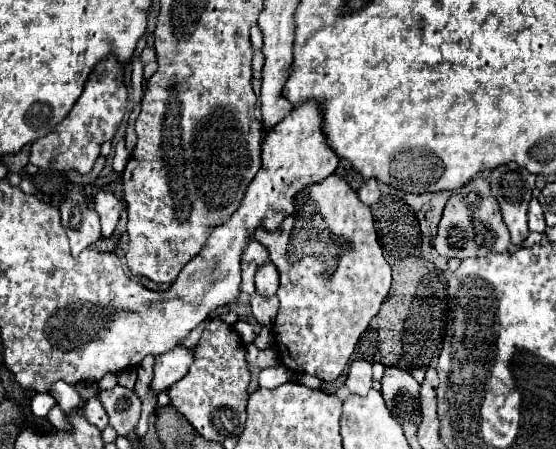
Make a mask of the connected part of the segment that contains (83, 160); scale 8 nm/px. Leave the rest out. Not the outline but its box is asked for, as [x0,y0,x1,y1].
[30,57,128,173]

